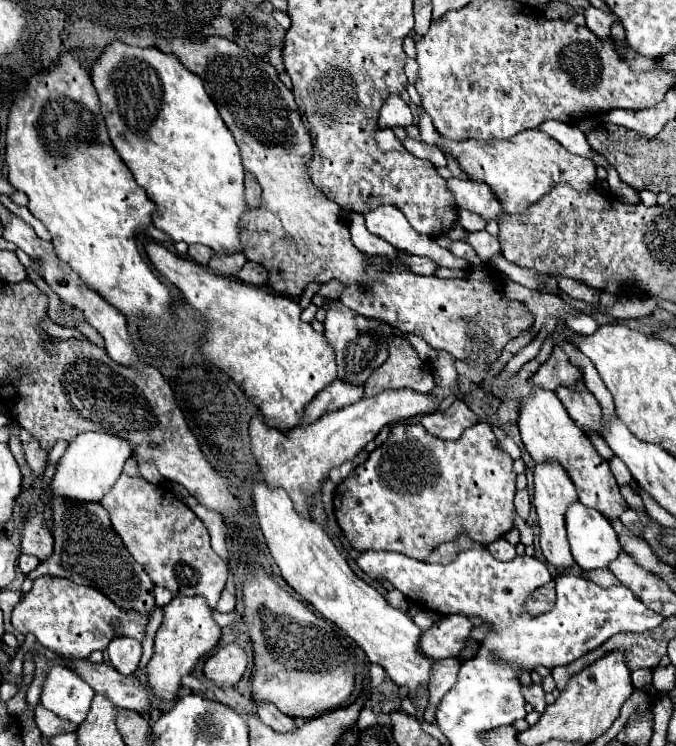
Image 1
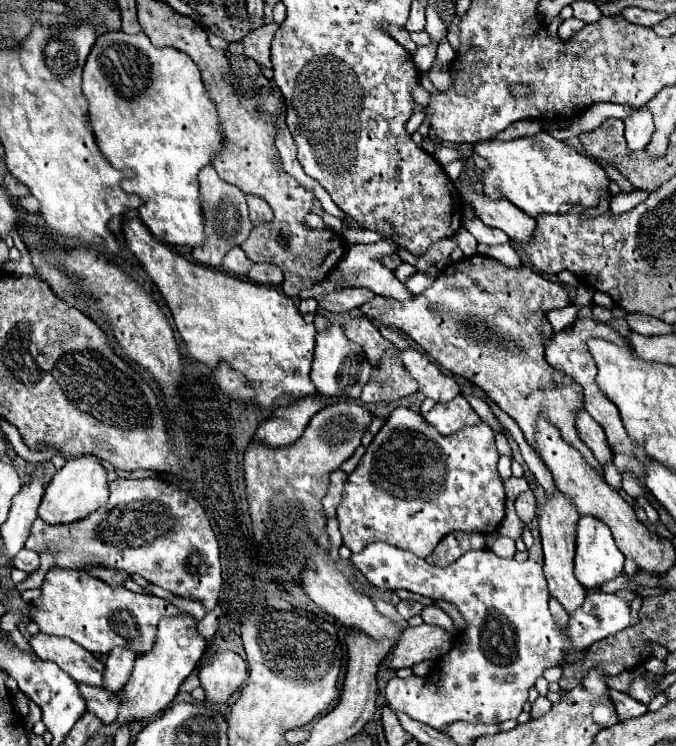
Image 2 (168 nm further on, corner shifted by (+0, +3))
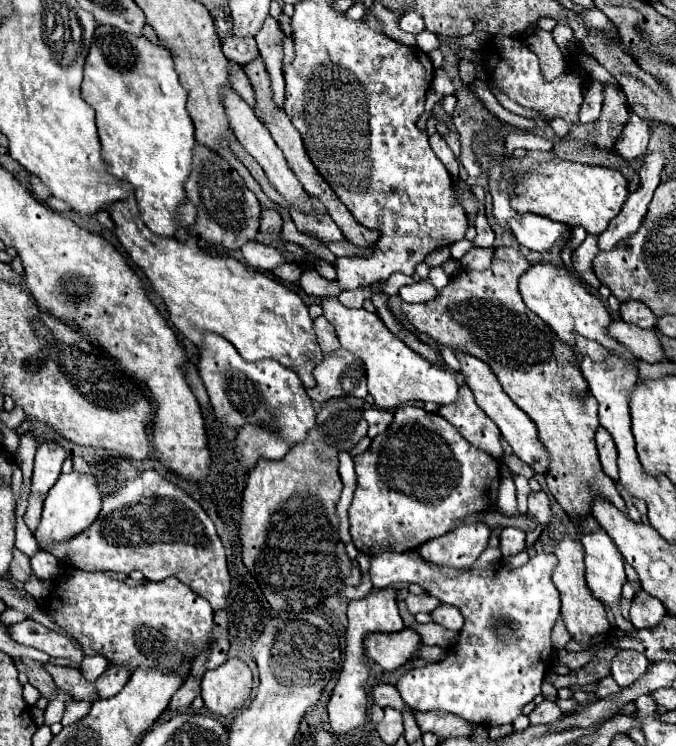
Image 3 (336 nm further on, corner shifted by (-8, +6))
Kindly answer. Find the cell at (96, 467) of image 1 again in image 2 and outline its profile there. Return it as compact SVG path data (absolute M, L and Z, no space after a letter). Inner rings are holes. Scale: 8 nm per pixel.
M94 453L78 455L76 459L68 459L66 465L62 469L58 469L56 475L52 477L52 481L42 497L38 517L50 525L74 523L74 521L84 519L92 511L96 511L98 507L102 507L108 501L108 495L110 495L108 471L102 465L102 459Z

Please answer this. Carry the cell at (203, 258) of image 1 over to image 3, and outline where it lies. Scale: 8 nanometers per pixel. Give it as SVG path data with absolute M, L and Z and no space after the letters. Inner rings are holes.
M196 144L192 150L192 172L186 180L186 194L198 210L196 224L192 232L200 238L202 246L224 246L226 250L238 250L250 238L258 234L260 220L260 202L252 190L244 184L240 174L214 150Z

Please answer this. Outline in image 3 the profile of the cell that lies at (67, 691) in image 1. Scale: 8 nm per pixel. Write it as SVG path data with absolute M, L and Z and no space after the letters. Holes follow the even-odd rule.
M58 692L56 700L52 700L44 712L44 724L52 726L54 722L60 722L62 714L64 714L64 704L68 702L68 694L66 692Z

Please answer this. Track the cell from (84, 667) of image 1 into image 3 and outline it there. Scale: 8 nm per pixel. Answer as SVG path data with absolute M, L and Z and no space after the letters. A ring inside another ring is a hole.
M26 618L18 624L12 624L10 628L10 636L14 642L18 644L24 644L24 646L32 646L32 648L38 648L50 656L58 656L58 658L70 658L74 662L82 662L84 658L84 652L82 648L68 640L66 636L58 634L58 632L52 632L48 628L44 628L42 624Z

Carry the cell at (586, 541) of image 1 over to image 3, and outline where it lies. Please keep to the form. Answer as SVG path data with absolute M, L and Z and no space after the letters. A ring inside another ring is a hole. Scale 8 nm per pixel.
M600 528L592 534L582 534L580 536L582 548L584 548L584 564L586 564L586 586L592 592L594 598L598 598L600 602L604 602L612 614L614 614L615 624L625 632L634 630L634 626L630 621L623 618L620 612L620 594L622 594L622 586L626 582L626 574L624 574L624 558L618 552L616 544L612 542L612 538Z

